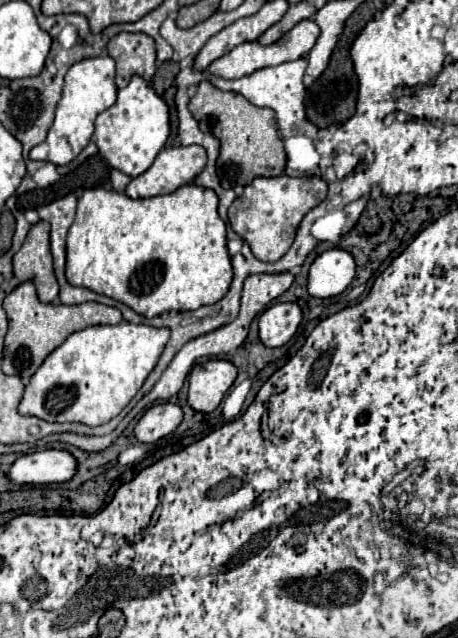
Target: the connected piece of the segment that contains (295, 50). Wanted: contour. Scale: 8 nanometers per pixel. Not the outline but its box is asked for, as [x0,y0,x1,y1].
[209,20,321,80]

